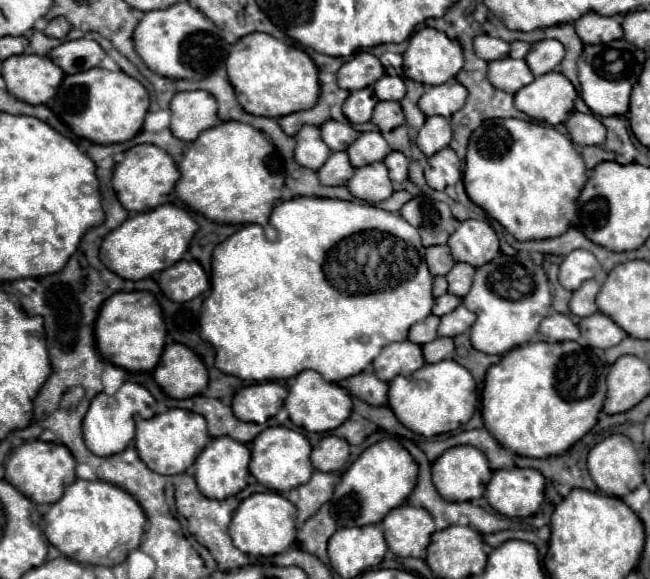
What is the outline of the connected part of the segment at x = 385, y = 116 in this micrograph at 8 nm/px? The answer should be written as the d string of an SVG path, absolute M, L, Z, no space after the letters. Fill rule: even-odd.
M377 102L371 122L377 124L381 132L389 132L389 130L405 124L405 116L403 116L399 102Z

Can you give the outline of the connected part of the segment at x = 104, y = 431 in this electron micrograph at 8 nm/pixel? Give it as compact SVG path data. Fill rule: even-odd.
M125 382L113 396L107 396L105 392L97 394L91 400L91 406L83 420L85 444L97 456L111 456L111 454L123 452L125 446L135 436L135 416L151 418L155 414L153 406L155 406L155 398L149 394L147 388L143 388L141 384L135 384L135 382ZM111 400L115 400L115 404L111 404Z

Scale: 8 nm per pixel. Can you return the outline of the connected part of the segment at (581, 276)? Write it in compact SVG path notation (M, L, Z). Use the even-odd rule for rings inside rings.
M573 250L559 268L559 284L569 288L571 292L577 290L585 280L593 278L599 270L597 258L587 250Z

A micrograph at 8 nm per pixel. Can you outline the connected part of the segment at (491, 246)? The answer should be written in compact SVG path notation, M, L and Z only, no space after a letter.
M465 220L449 238L451 254L457 262L479 268L499 254L499 238L483 220Z

